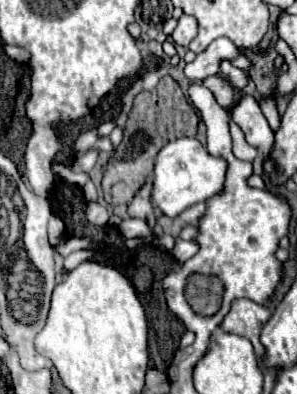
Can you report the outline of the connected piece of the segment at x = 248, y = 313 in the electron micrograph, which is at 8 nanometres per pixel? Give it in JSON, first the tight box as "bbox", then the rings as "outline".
{"bbox":[220,300,272,358],"outline":[[[236,300],[232,304],[232,310],[220,324],[220,330],[248,338],[254,344],[256,356],[264,358],[266,348],[260,344],[260,330],[268,322],[270,316],[272,312],[262,304],[254,304],[252,300]]]}

